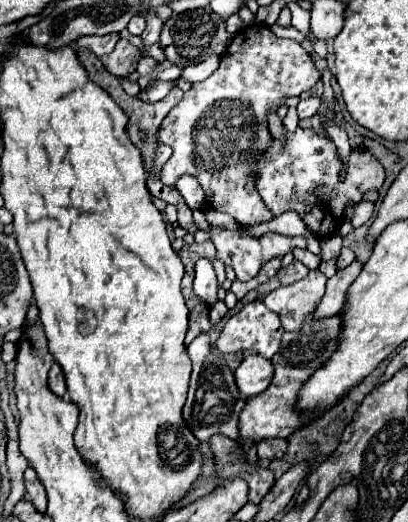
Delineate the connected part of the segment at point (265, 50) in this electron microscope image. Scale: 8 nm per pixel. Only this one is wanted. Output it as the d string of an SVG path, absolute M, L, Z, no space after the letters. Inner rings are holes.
M251 24L251 28L241 30L233 36L225 54L221 56L219 68L203 82L193 84L189 92L183 94L181 102L171 108L169 116L165 116L159 140L173 148L173 156L165 162L161 170L161 182L167 186L175 186L177 178L189 174L199 180L207 202L213 210L231 214L239 224L263 224L269 222L271 212L265 208L261 196L255 190L251 170L255 168L261 154L269 148L271 132L267 128L265 112L277 110L287 96L299 96L311 90L321 80L321 72L313 66L309 54L295 40L277 38L267 26Z

